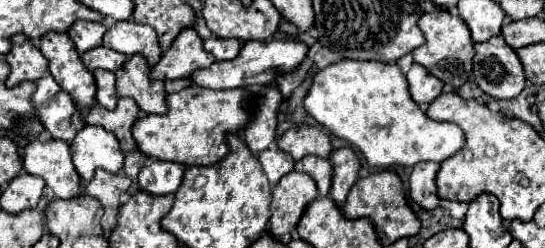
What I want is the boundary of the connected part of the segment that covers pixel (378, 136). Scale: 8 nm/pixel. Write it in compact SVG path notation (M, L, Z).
M342 59L316 71L304 99L304 109L336 137L358 147L372 167L414 167L420 161L442 163L444 159L456 155L466 143L466 137L458 125L446 121L436 123L418 107L440 97L442 87L444 83L440 79L432 77L422 65L416 63L404 77L396 63Z

